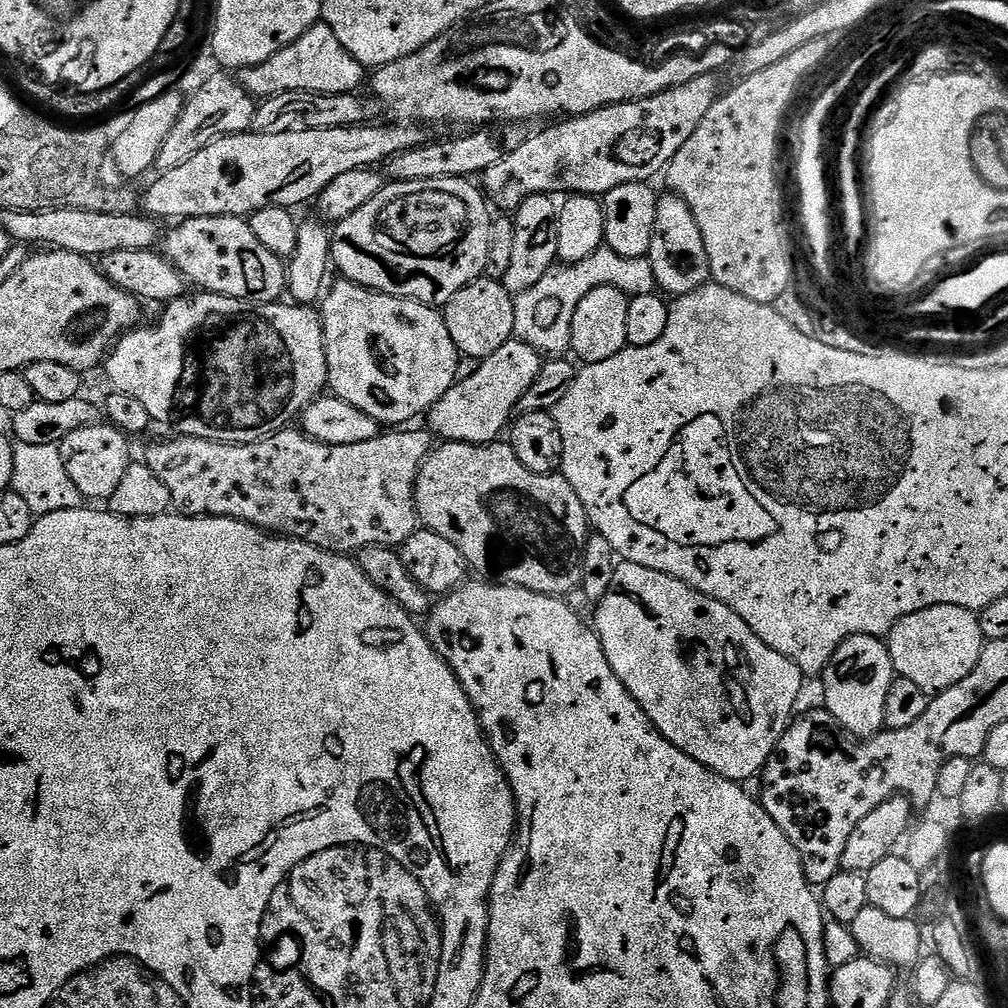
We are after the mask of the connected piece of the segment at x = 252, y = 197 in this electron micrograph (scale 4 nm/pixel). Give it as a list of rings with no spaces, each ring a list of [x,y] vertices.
[[[403,123],[392,124],[389,128],[368,128],[369,126],[353,126],[350,128],[327,128],[326,130],[302,130],[301,132],[291,132],[290,134],[262,134],[261,132],[237,132],[235,136],[222,136],[218,140],[213,140],[210,144],[205,144],[202,150],[195,152],[186,162],[182,162],[182,166],[174,166],[174,170],[166,170],[159,173],[155,178],[156,181],[149,186],[144,192],[144,208],[143,211],[149,217],[155,218],[157,221],[172,220],[168,222],[179,222],[182,220],[190,220],[194,216],[242,216],[251,217],[253,212],[262,210],[263,208],[277,207],[295,209],[295,204],[304,204],[315,201],[326,186],[330,186],[330,182],[334,182],[334,178],[340,177],[342,174],[350,174],[357,170],[367,169],[369,166],[376,166],[376,163],[387,161],[388,157],[405,152],[411,148],[417,148],[419,144],[425,143],[425,129],[420,126],[405,126]]]

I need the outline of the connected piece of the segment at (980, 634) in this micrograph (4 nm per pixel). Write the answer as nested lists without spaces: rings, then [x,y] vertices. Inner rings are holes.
[[[935,604],[918,614],[906,614],[888,631],[888,653],[895,675],[914,682],[923,692],[935,694],[958,686],[982,654],[986,637],[980,625],[980,616],[973,609],[949,604]]]

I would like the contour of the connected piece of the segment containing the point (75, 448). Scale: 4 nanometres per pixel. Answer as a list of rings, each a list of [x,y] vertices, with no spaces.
[[[97,422],[89,428],[74,430],[74,434],[66,434],[66,438],[60,441],[58,447],[66,474],[70,474],[70,482],[78,486],[85,501],[104,502],[114,494],[114,490],[118,490],[118,482],[122,482],[122,474],[126,474],[130,463],[128,441],[125,433],[108,422]]]

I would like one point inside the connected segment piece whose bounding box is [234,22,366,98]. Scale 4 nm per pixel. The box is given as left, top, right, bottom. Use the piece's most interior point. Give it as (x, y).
(317, 63)

